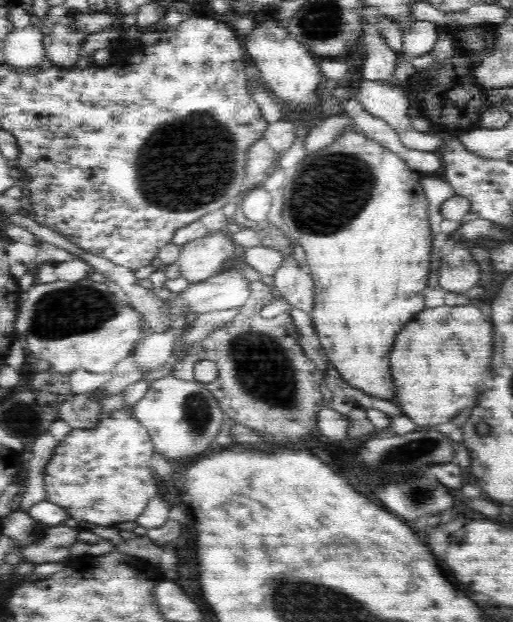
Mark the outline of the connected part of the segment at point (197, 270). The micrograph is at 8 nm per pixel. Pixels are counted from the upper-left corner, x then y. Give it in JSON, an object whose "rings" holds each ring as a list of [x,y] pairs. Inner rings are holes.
{"rings":[[[226,230],[212,231],[203,237],[191,240],[181,245],[180,256],[175,260],[181,270],[181,276],[191,283],[208,280],[210,276],[218,274],[224,268],[224,264],[234,256],[237,244],[232,241]]]}

